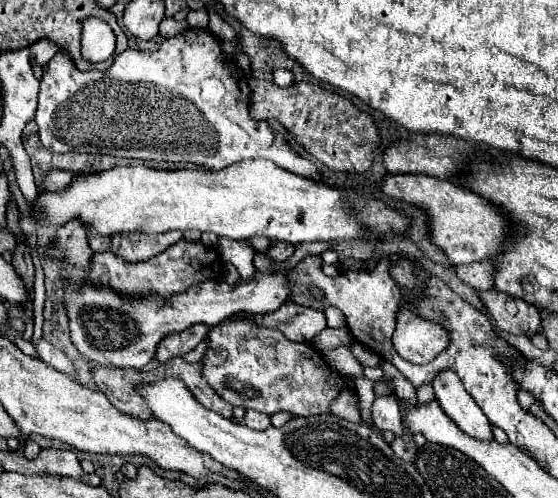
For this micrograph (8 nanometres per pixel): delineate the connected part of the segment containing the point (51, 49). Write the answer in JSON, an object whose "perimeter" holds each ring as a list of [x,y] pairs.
{"perimeter":[[[38,40],[32,48],[30,48],[30,58],[42,66],[46,66],[46,62],[58,52],[60,48],[56,44],[52,44],[50,40]]]}

